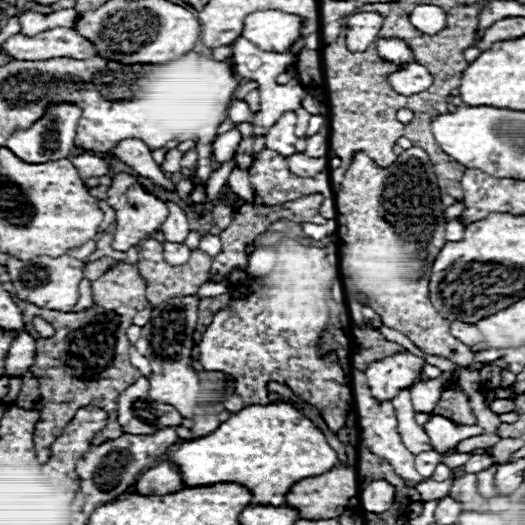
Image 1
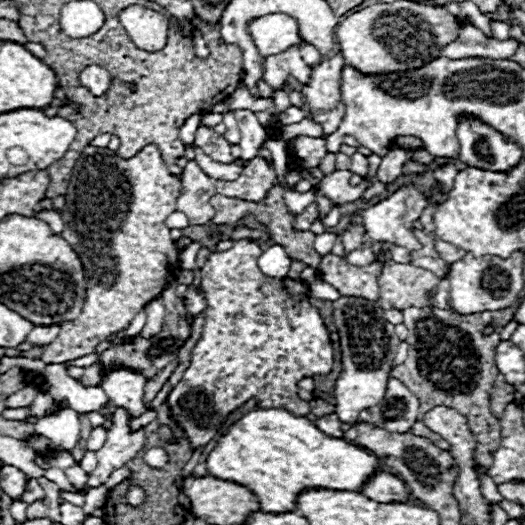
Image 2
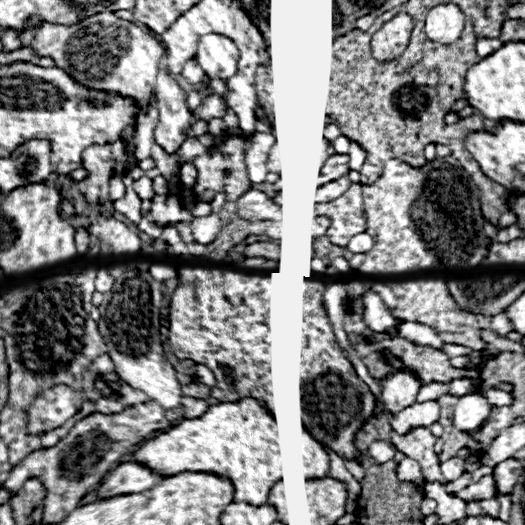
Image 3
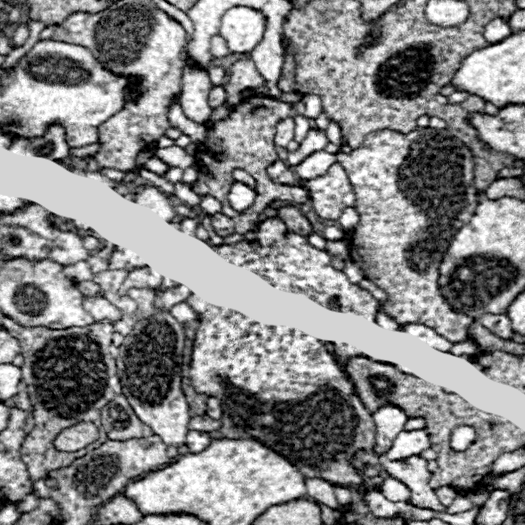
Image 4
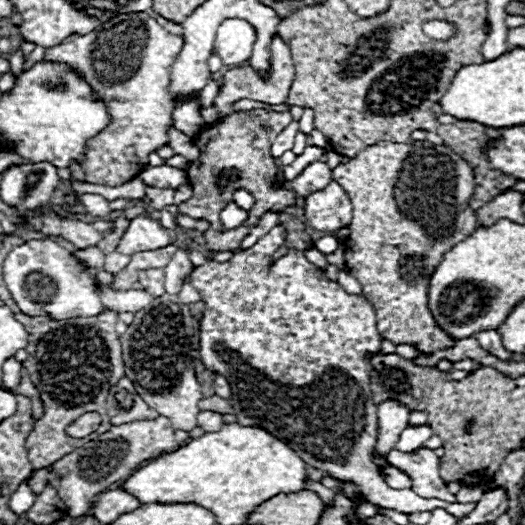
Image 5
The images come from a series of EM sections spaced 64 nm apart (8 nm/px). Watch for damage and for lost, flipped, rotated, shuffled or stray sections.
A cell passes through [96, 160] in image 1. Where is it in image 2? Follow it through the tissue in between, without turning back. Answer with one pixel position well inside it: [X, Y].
[445, 174]

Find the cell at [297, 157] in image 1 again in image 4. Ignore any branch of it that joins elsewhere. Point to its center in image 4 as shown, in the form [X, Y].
[317, 165]

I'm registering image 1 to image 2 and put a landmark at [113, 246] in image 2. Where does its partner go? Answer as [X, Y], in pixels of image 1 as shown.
[399, 248]

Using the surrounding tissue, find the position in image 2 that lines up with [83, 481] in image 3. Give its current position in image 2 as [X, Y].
[424, 487]

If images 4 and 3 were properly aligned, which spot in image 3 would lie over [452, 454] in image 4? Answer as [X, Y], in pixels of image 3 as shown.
[460, 429]

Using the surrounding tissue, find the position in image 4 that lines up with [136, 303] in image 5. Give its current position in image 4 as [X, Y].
[129, 321]

